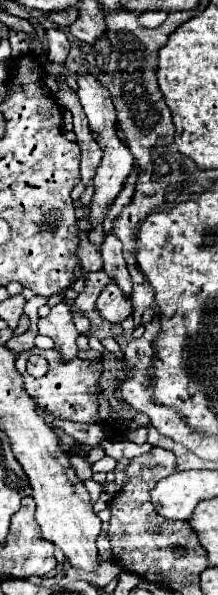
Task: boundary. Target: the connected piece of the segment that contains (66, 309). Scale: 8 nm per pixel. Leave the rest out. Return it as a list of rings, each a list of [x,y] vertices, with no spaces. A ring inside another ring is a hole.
[[[66,302],[56,304],[48,318],[42,318],[38,322],[38,330],[44,336],[50,336],[54,340],[54,350],[60,352],[62,360],[74,360],[78,356],[78,346],[76,346],[76,338],[80,336],[80,332],[76,330],[74,322],[72,322],[72,314],[70,314],[70,306]]]

